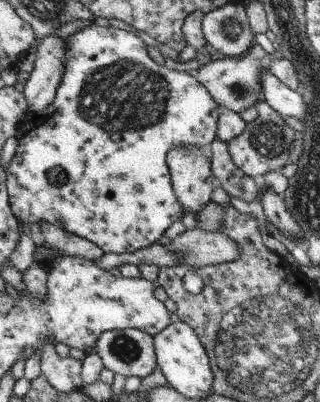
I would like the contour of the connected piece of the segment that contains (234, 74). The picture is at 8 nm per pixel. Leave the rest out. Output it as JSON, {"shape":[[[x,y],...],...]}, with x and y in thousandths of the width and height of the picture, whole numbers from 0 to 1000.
{"shape":[[[788,109],[772,129],[763,142],[659,152],[600,179],[613,201],[650,226],[678,266],[703,266],[738,284],[791,266],[806,246],[819,246],[809,199],[828,169],[825,147],[831,137],[803,109]]]}

